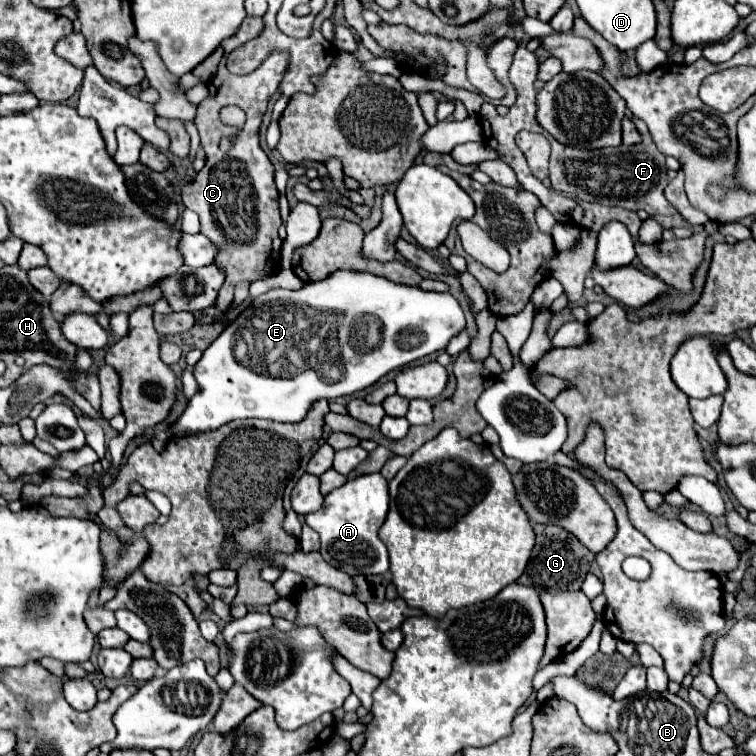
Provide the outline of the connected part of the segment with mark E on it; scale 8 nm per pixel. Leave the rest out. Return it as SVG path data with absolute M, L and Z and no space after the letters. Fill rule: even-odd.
M336 271L326 281L306 283L300 291L272 289L252 299L252 305L220 333L194 365L198 393L190 399L176 425L170 427L172 435L212 431L224 423L246 417L296 423L304 419L314 401L336 399L366 389L396 367L444 351L450 339L464 329L466 317L452 293L434 293L420 287L398 285L370 273ZM238 345L246 345L242 355L236 355Z

